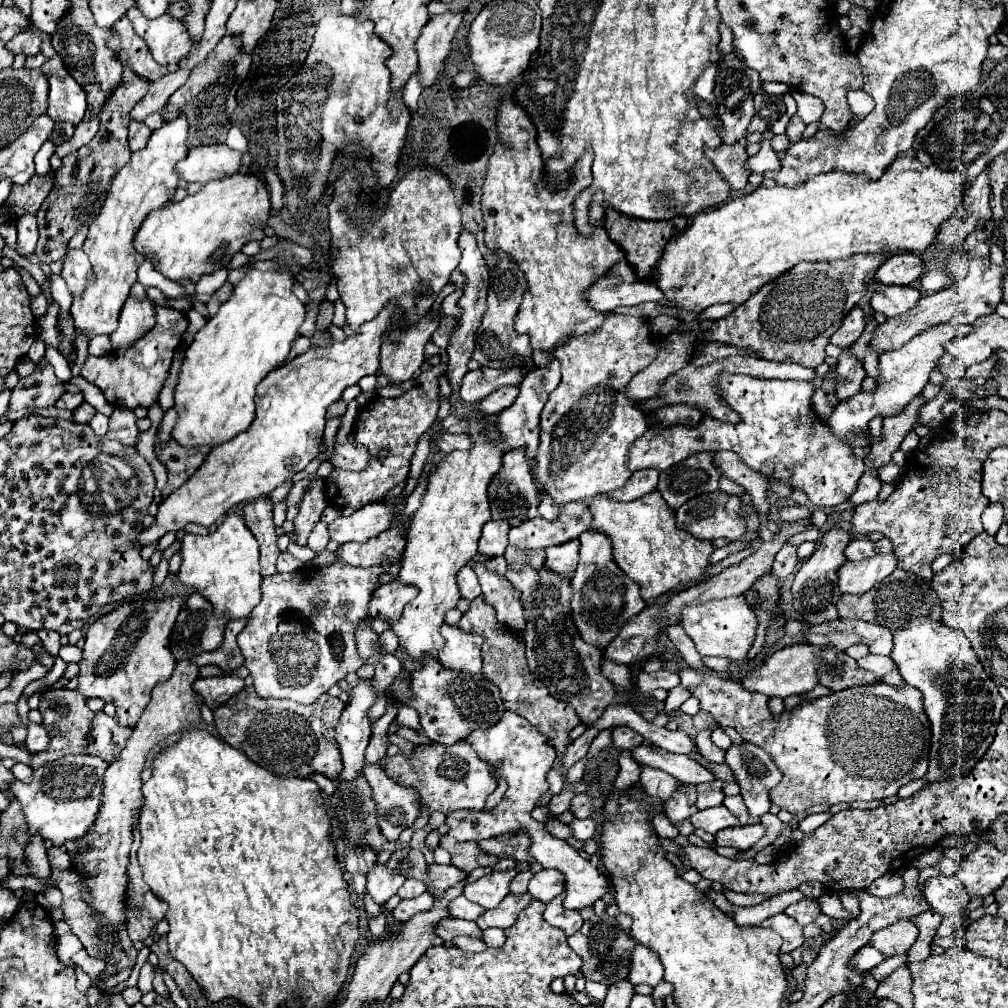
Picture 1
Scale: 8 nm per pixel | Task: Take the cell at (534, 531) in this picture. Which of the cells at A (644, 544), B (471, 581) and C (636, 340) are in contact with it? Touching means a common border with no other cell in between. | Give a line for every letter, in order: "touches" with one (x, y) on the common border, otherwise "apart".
A: touches (590, 512)
B: apart
C: touches (571, 501)

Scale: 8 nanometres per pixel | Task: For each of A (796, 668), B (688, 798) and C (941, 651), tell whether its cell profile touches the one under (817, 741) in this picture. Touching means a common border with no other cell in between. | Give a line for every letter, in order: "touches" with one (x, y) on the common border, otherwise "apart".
A: touches (751, 691)
B: apart
C: touches (929, 723)

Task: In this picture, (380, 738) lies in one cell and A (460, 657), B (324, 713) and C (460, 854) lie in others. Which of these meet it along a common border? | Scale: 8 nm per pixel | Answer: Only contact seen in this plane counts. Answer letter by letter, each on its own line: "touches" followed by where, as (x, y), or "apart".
A: apart
B: apart
C: apart

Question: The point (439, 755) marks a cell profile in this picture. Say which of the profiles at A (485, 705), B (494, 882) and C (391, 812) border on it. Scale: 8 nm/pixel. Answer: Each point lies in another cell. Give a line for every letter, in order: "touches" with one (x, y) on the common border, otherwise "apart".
A: touches (448, 745)
B: apart
C: touches (406, 786)

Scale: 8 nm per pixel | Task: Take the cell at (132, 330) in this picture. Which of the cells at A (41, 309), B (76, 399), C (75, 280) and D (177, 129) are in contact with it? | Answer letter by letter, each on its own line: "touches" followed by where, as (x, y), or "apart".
A: apart
B: apart
C: apart
D: touches (119, 314)

